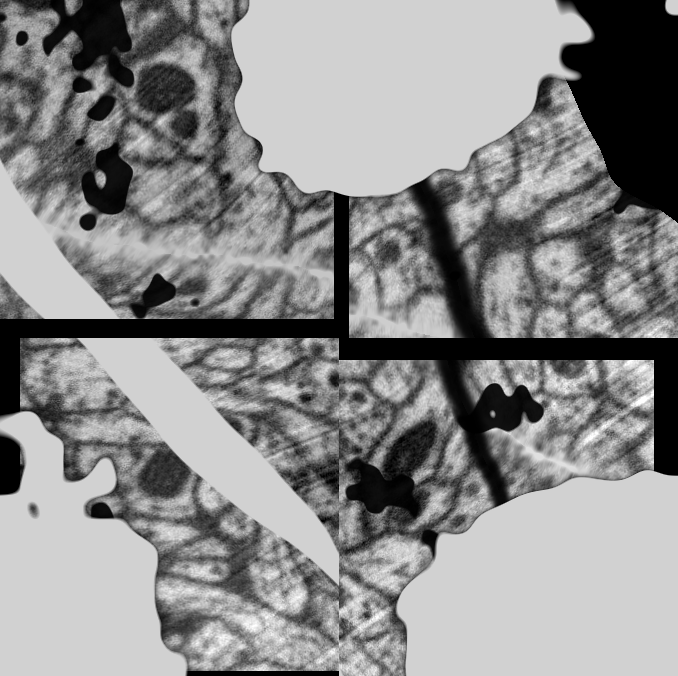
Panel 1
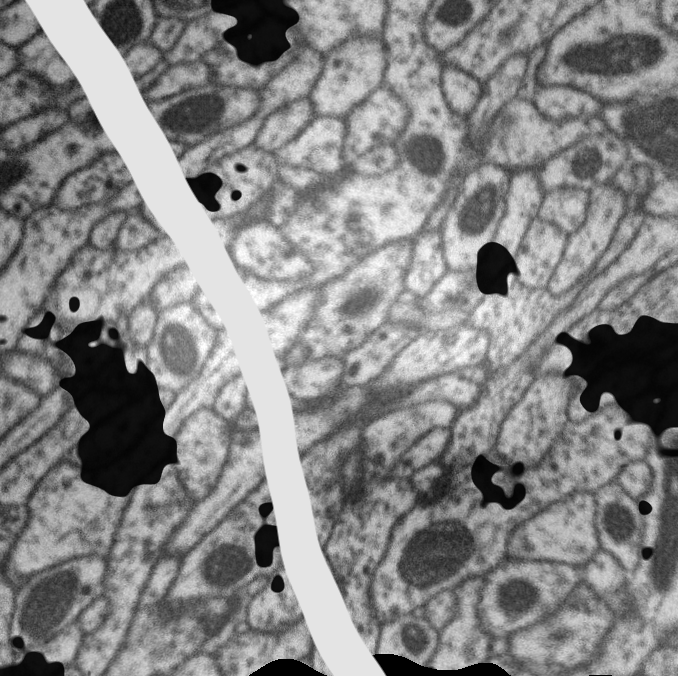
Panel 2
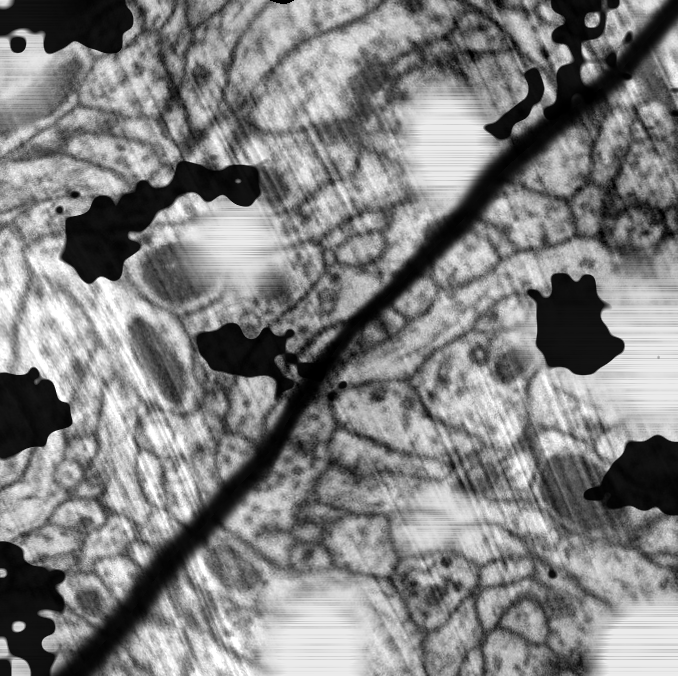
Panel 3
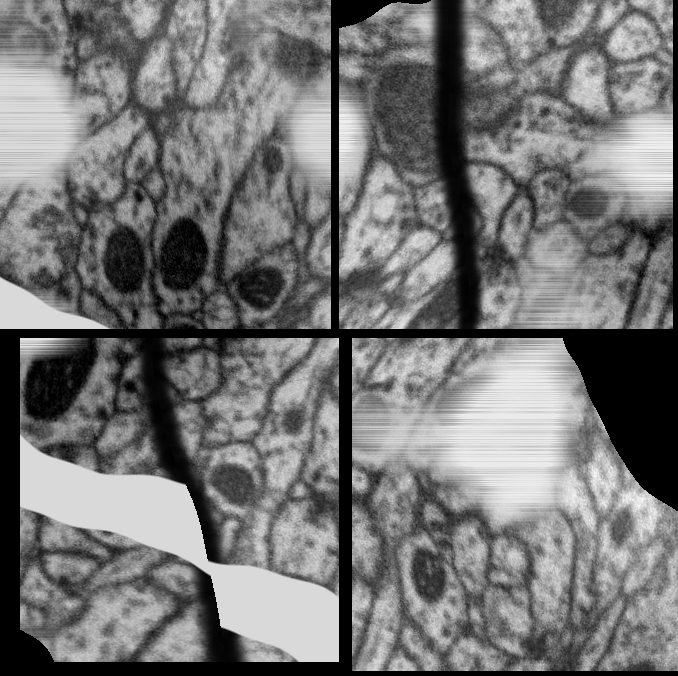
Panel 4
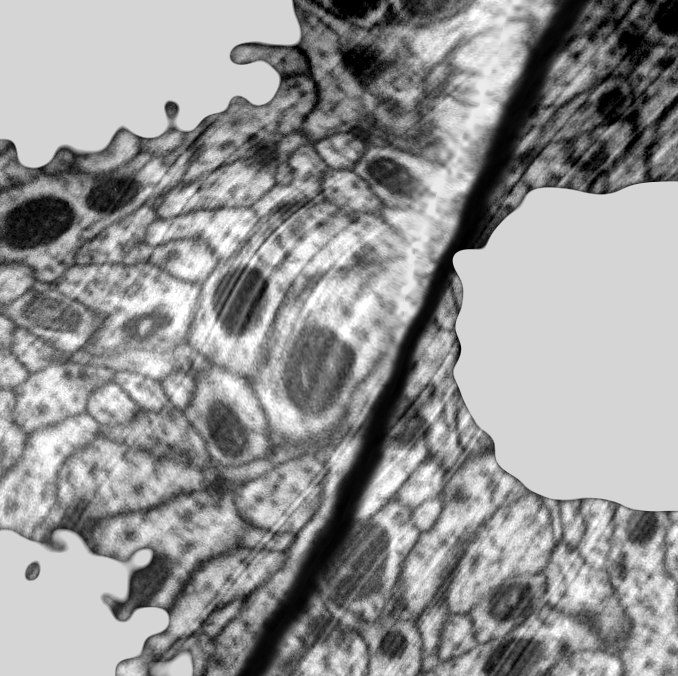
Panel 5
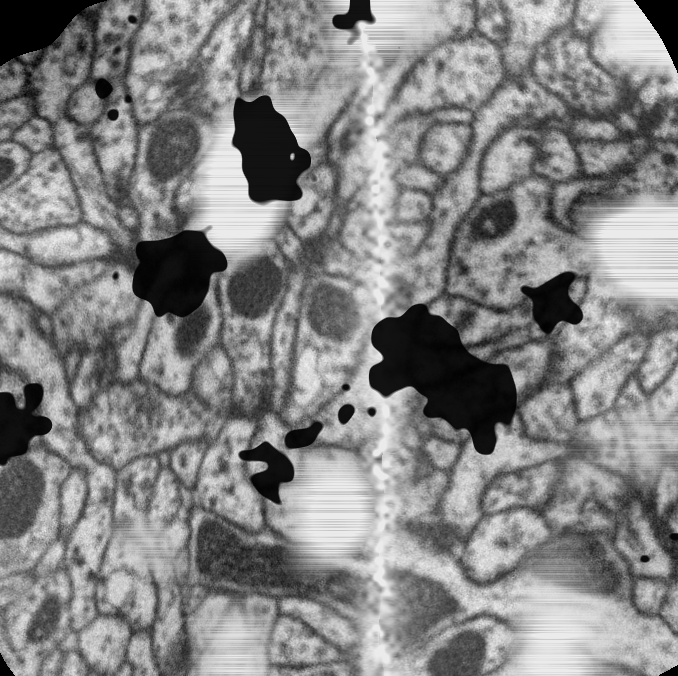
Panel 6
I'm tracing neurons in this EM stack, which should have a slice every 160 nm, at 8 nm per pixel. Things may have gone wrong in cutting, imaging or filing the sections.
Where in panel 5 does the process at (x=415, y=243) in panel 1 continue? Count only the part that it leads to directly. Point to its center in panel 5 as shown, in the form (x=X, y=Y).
(x=307, y=164)

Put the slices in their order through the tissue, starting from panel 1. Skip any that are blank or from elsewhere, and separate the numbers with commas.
1, 3, 6, 5, 4, 2

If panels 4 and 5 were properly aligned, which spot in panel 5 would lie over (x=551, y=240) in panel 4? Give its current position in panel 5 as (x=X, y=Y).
(x=326, y=172)

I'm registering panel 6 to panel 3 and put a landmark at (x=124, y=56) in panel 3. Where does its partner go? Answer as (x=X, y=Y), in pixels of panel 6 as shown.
(x=17, y=184)

